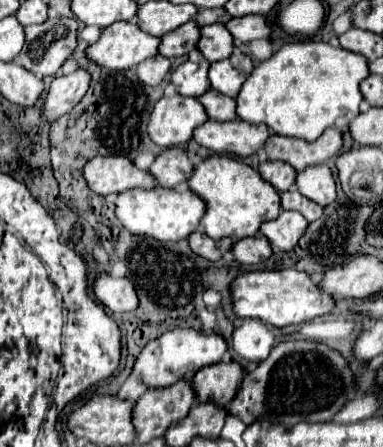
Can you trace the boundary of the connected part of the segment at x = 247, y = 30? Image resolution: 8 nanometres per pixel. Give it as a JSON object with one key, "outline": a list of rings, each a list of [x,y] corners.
{"outline":[[[243,16],[243,18],[233,18],[227,24],[227,30],[231,30],[235,40],[241,42],[251,42],[257,38],[269,38],[271,26],[265,16]]]}

